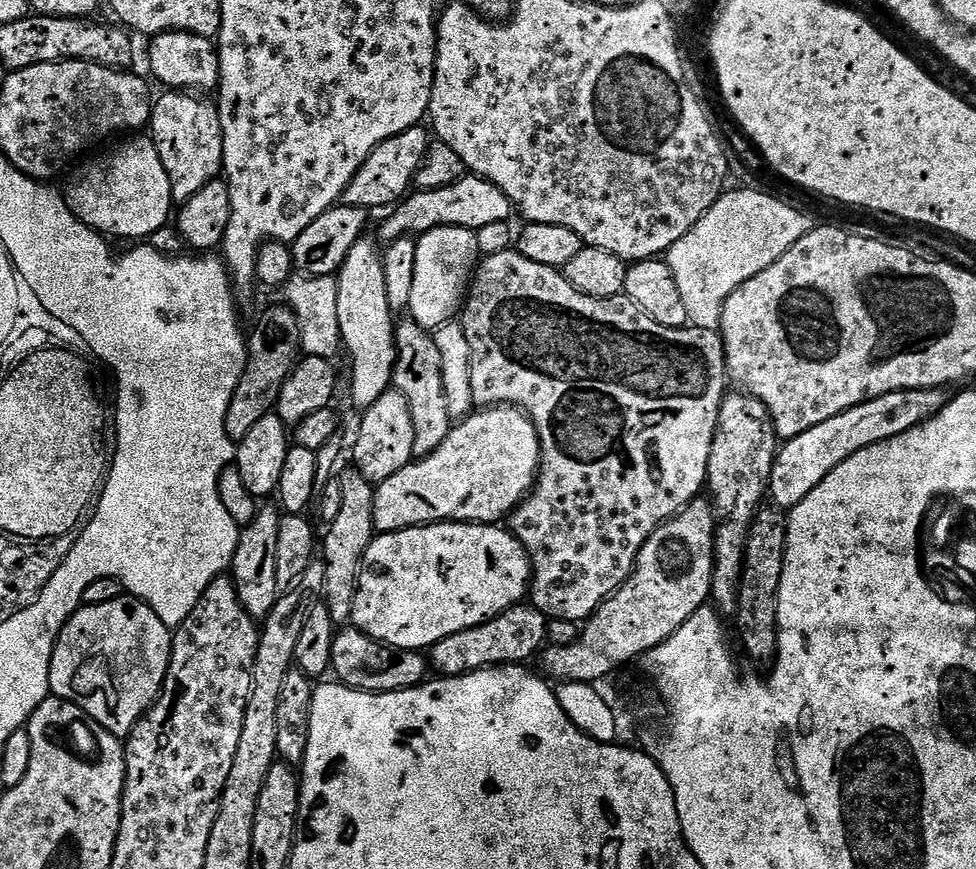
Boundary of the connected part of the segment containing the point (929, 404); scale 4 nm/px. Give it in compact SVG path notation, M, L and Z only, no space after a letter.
M919 388L918 390L898 390L890 394L882 394L873 400L863 400L858 406L846 410L842 414L834 414L834 418L826 418L826 422L818 422L818 426L810 426L802 434L792 440L783 441L776 453L776 462L768 479L767 495L772 496L771 503L781 510L790 510L834 470L846 458L850 458L858 450L866 446L874 446L878 442L886 442L898 434L906 434L906 430L917 428L930 419L952 401L954 392L947 388Z

